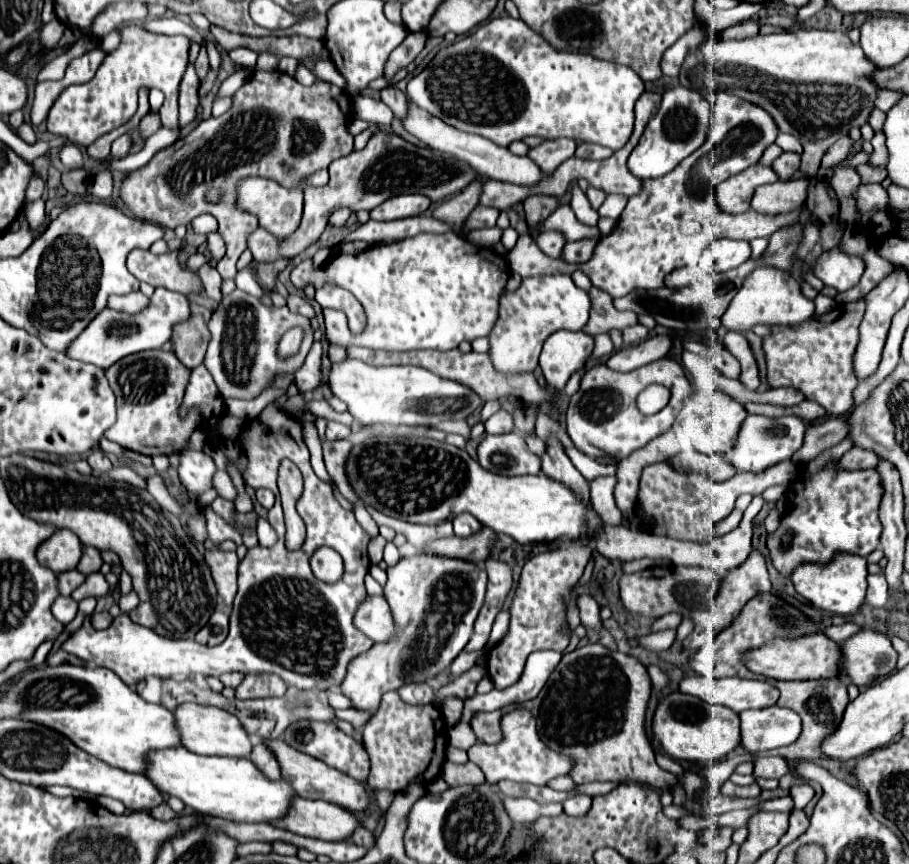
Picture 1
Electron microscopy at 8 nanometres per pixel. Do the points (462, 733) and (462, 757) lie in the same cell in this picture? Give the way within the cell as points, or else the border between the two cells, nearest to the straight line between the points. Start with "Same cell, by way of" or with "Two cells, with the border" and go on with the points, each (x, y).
Two cells, with the border (448, 744), (457, 748), (468, 750)

